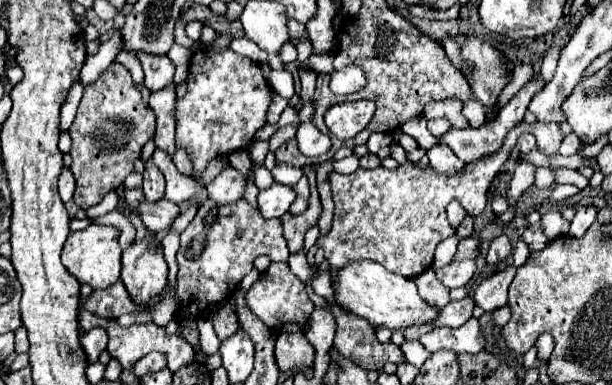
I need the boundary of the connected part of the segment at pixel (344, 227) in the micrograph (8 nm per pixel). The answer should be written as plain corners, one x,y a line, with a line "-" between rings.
521,122
519,128
507,134
507,140
497,154
483,158
483,162
467,164
455,176
437,176
433,168
421,168
419,164
409,162
397,166
395,170
379,166
373,170
359,168
347,176
331,172
329,184
335,202
335,218
331,232
327,236
319,236
317,240
317,246
325,250
331,272
341,270
353,260
379,262
389,272
403,278
415,278
425,272
433,264
435,246
455,234
445,214
447,204
451,200
459,200
469,216
483,214
487,206
485,192
499,168
505,164
509,150
517,144
517,134
524,132
533,133
537,149
543,154
554,156
559,152
563,135
557,123
536,122
532,126

